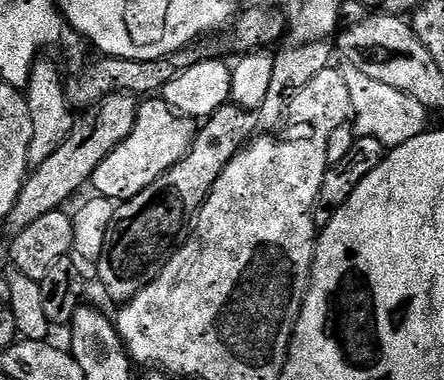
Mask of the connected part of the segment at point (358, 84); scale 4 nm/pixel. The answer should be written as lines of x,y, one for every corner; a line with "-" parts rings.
347,64
342,69
344,83
348,83
352,128
359,137
380,139
387,150
408,143
408,139
416,139
416,135
427,132
426,117
428,111
412,95
404,91
396,91
396,87
388,87
388,83
380,83
376,79
368,79
364,71
355,65

